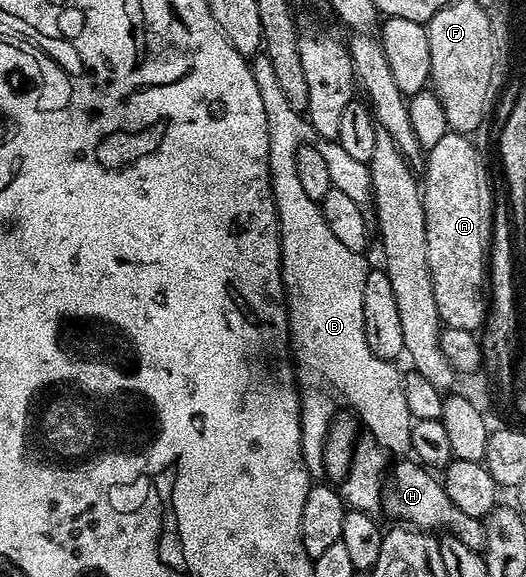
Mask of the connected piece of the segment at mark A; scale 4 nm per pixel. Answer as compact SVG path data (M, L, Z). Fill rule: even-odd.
M448 132L445 136L441 136L441 140L437 140L437 144L433 144L426 151L425 154L425 163L427 162L427 167L424 168L423 174L421 170L421 189L423 192L423 204L425 212L425 244L427 245L427 251L429 252L429 272L431 273L431 279L433 280L433 297L437 299L437 312L439 313L440 323L444 327L452 326L453 328L461 328L462 330L470 330L472 332L478 331L480 327L484 325L487 321L487 308L489 305L489 294L485 287L489 282L489 251L491 248L491 207L493 205L493 197L491 198L491 182L487 179L487 170L483 167L483 158L479 155L479 150L477 147L471 143L472 139L466 134L456 134L454 132Z

